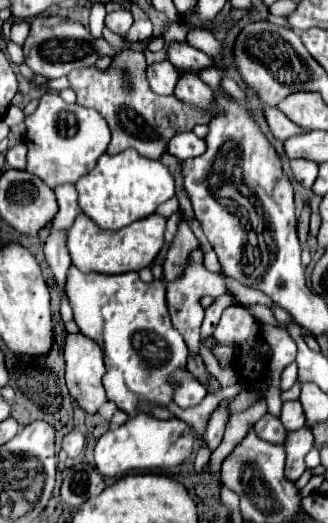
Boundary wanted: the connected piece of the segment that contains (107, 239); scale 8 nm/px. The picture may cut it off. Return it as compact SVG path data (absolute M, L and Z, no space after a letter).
M80 213L74 225L68 229L68 251L72 263L82 271L98 271L98 273L126 273L126 271L140 271L150 267L160 249L164 247L164 231L166 231L166 217L154 213L130 227L119 231L100 230L94 221Z

